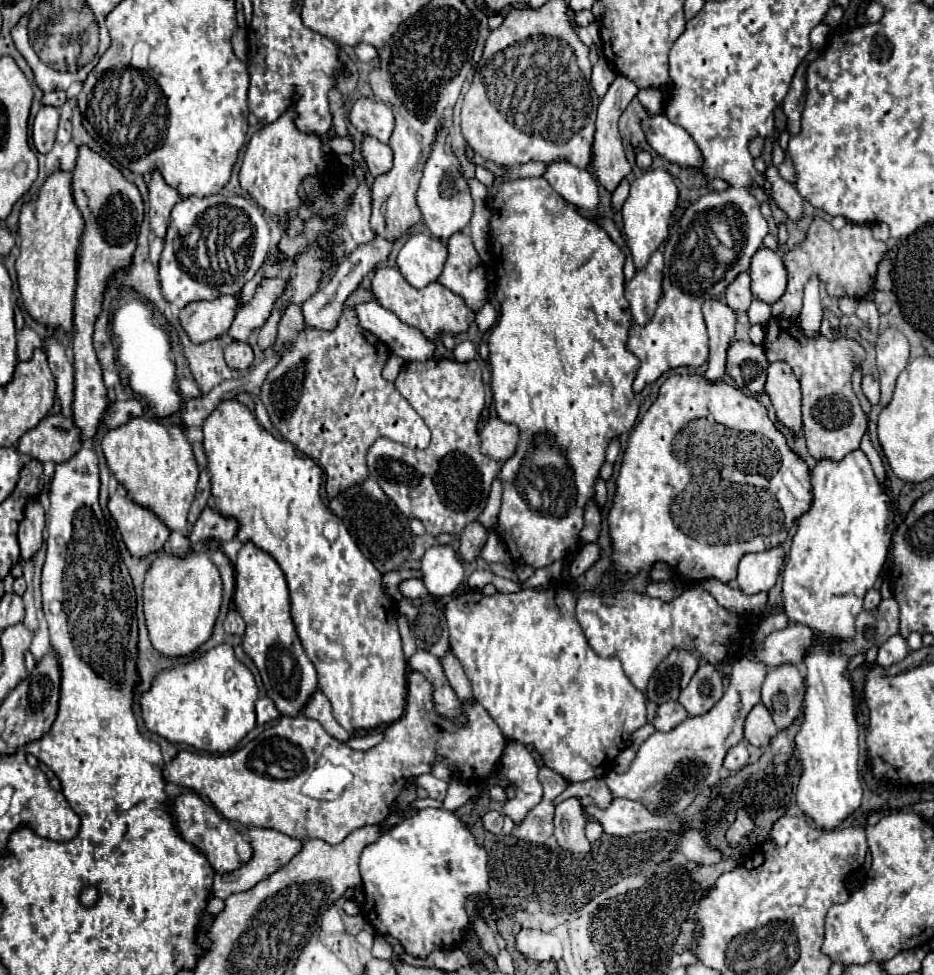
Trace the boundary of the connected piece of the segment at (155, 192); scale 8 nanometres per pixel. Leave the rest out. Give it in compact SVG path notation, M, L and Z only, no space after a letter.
M153 172L151 184L149 184L149 206L151 206L149 220L151 220L151 230L155 236L165 238L169 214L177 202L181 202L179 192L171 188L169 184L165 184L159 172Z

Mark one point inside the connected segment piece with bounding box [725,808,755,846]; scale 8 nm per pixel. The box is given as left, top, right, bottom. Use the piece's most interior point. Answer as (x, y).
(743, 826)

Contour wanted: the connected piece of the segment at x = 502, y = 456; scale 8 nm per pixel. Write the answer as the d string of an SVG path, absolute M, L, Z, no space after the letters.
M499 418L487 420L481 430L481 452L493 460L505 462L515 454L519 442L519 428Z

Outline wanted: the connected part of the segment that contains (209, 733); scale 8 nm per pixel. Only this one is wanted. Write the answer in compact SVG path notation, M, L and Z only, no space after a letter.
M221 644L203 658L175 666L173 670L163 670L151 690L141 698L143 720L151 732L169 742L187 744L211 754L225 754L255 728L257 692L249 668L235 658L229 644Z

